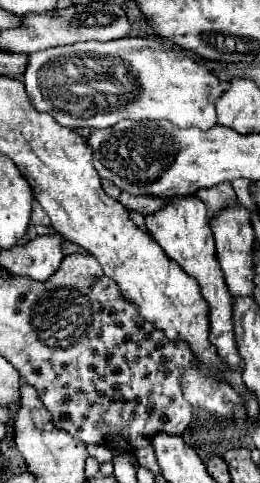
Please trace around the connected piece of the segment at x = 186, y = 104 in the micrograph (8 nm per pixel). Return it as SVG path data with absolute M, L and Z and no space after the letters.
M118 38L118 40L108 40L108 42L76 42L76 44L68 44L68 46L58 46L58 48L50 48L50 50L42 50L38 54L30 54L28 56L28 66L26 66L26 74L24 74L24 86L26 86L26 94L32 102L32 106L38 112L46 112L50 114L54 120L58 120L58 124L66 126L66 128L108 128L114 126L116 122L130 118L130 120L170 120L176 128L212 128L216 124L216 100L222 96L224 86L220 84L220 80L202 64L196 64L190 56L184 56L184 50L180 50L178 46L164 46L158 44L156 48L150 48L150 40L148 38Z

